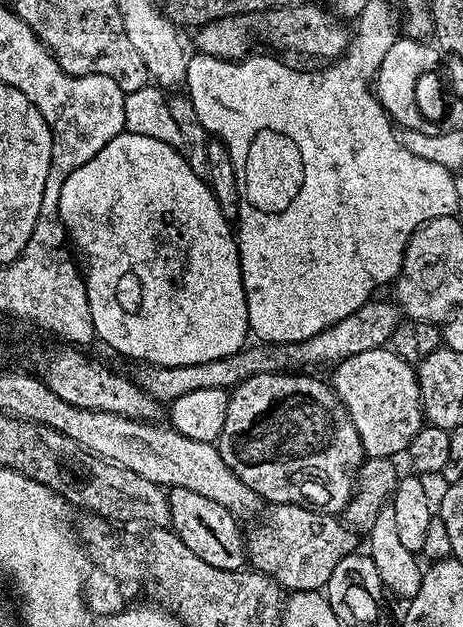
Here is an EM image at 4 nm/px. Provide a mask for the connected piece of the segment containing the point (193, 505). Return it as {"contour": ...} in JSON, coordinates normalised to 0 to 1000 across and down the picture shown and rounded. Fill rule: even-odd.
{"contour":[[[393,778],[363,780],[365,812],[374,821],[371,847],[413,877],[413,884],[430,884],[447,903],[464,903],[473,909],[523,911],[531,904],[531,850],[516,837],[514,825],[490,815],[473,801],[456,801],[456,794],[438,794],[438,788],[421,788],[421,781]]]}

